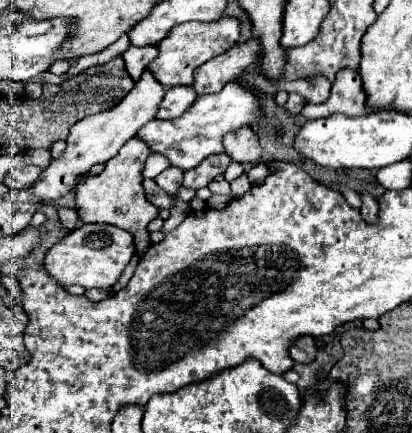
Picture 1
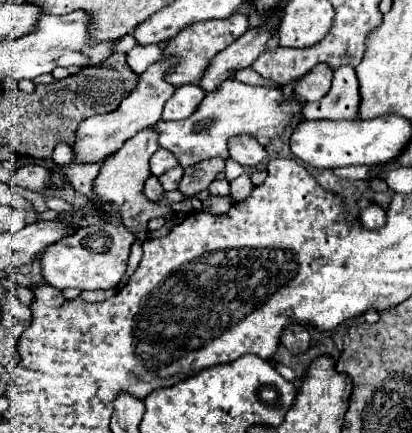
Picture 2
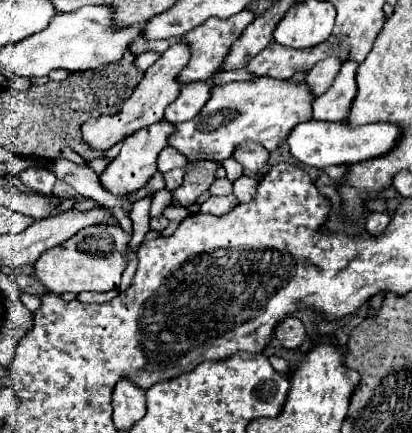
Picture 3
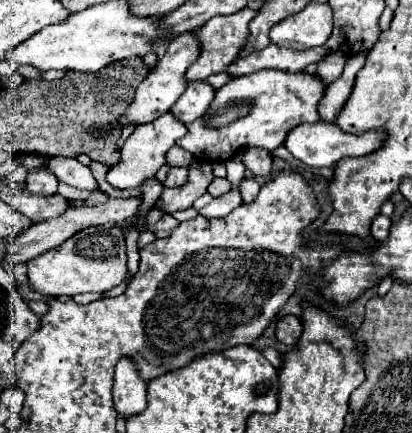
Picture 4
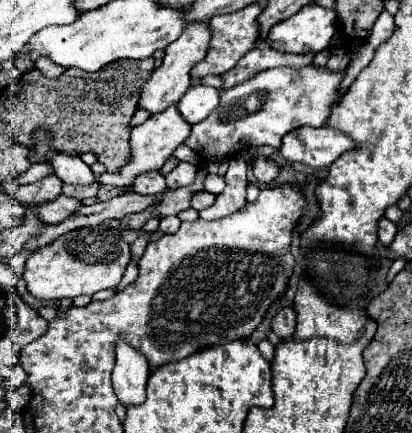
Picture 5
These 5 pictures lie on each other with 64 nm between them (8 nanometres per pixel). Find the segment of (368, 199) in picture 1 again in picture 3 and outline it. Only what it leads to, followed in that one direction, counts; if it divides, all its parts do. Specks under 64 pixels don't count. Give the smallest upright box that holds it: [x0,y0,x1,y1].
[366,212,390,236]

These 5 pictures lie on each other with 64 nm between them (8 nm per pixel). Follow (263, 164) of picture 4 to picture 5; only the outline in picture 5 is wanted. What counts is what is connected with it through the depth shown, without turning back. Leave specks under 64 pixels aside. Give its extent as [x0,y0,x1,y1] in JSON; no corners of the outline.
[254,158,280,184]

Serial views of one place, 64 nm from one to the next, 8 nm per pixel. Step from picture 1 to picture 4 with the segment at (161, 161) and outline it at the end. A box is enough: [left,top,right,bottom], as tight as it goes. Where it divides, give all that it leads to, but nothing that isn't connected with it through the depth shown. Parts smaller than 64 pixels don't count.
[168,146,196,166]

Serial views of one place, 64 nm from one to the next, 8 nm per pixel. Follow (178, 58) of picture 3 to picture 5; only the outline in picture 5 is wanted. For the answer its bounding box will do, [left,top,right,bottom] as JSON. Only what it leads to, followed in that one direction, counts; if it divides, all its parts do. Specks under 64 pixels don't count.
[138,20,212,114]

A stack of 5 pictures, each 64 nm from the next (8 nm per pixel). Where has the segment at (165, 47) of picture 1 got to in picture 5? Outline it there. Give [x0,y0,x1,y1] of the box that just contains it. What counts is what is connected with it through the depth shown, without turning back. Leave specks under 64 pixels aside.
[192,4,262,78]

